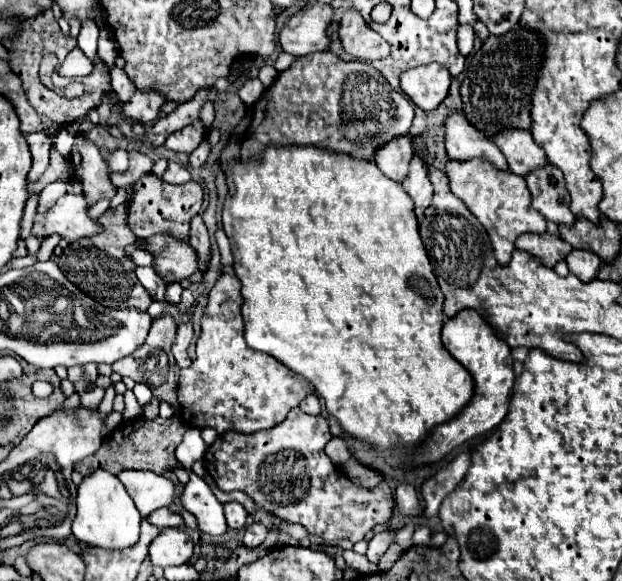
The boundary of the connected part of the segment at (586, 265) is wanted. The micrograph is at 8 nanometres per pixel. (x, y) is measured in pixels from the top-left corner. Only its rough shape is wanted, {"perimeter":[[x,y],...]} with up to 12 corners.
{"perimeter":[[572,250],[566,264],[574,276],[588,282],[602,260],[590,250]]}

